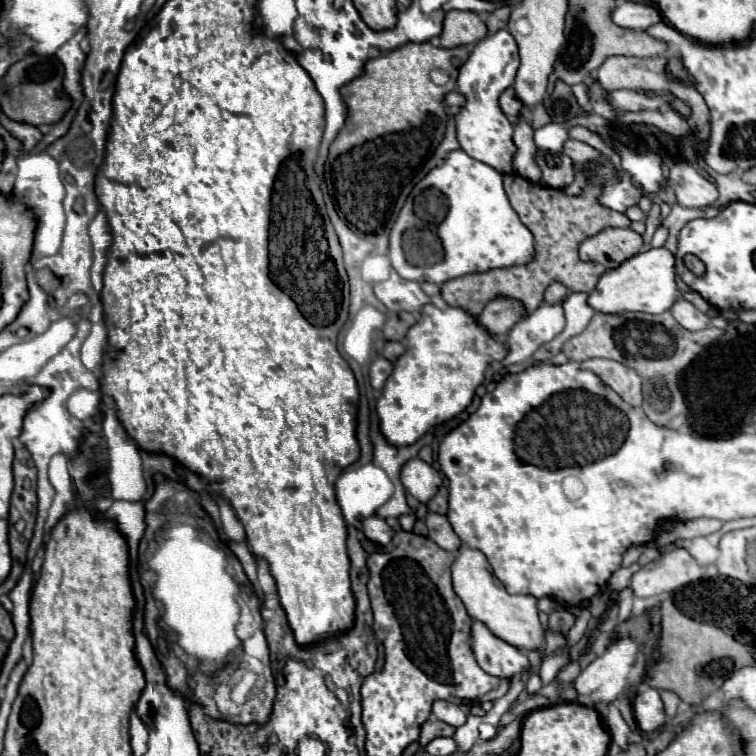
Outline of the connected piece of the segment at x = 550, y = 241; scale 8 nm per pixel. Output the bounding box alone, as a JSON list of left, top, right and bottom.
[440,172,632,316]

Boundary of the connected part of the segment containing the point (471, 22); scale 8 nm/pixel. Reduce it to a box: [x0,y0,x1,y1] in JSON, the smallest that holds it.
[440,10,488,48]

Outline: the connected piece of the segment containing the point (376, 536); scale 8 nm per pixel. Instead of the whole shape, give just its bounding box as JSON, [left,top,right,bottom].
[362,516,394,546]

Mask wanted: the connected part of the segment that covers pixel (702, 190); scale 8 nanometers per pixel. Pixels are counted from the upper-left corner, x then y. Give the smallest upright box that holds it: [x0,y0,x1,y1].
[668,162,718,208]

